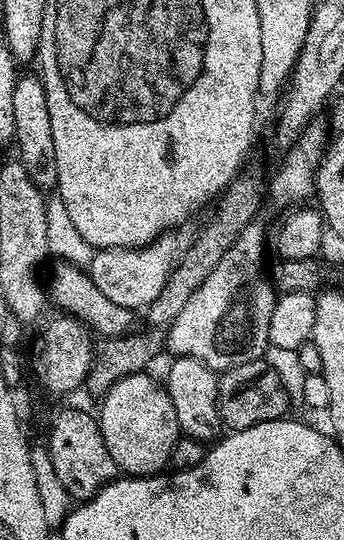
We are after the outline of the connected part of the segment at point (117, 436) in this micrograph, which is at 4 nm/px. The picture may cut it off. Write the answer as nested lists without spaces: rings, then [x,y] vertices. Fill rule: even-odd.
[[[136,372],[126,380],[115,382],[100,401],[99,423],[103,442],[107,442],[107,450],[111,450],[111,458],[115,458],[118,469],[130,476],[158,475],[171,458],[175,439],[171,398],[158,381],[156,384],[147,377],[145,372]]]

